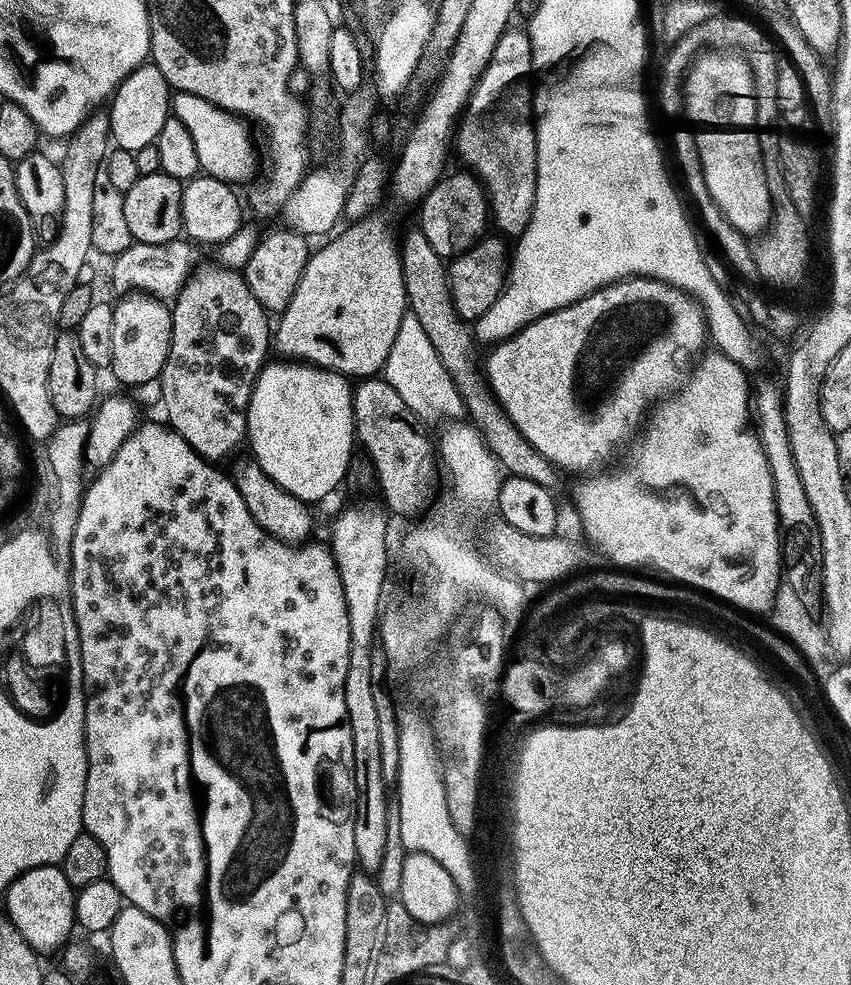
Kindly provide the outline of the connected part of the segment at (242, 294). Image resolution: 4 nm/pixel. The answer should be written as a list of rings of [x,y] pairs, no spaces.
[[[201,263],[188,277],[180,293],[174,297],[174,303],[171,305],[170,350],[164,369],[158,377],[160,404],[168,415],[168,427],[176,431],[203,460],[209,462],[221,462],[220,460],[226,459],[240,443],[245,443],[252,384],[269,359],[268,348],[270,352],[269,313],[265,312],[258,298],[254,298],[250,286],[239,271],[223,263],[215,263]]]

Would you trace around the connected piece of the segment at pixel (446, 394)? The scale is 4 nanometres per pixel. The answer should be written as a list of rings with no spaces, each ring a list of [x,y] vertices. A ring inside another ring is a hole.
[[[411,312],[406,313],[401,320],[394,344],[383,365],[382,377],[396,390],[402,401],[419,419],[428,421],[446,417],[446,420],[454,420],[461,417],[465,411],[457,386],[446,368],[442,366],[420,321]],[[460,414],[461,416],[458,416]]]

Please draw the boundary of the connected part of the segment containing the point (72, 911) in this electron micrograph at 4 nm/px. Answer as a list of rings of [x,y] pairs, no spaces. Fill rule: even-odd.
[[[47,864],[34,870],[26,870],[3,896],[3,911],[35,952],[59,953],[69,943],[68,935],[76,924],[76,892],[66,878],[63,867]]]

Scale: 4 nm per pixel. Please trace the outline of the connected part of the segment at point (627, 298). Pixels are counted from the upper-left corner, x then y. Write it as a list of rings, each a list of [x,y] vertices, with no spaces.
[[[629,276],[627,280],[619,280],[604,288],[594,290],[586,298],[582,298],[562,310],[554,310],[550,314],[530,322],[518,334],[500,341],[489,351],[492,353],[489,354],[488,361],[485,364],[483,362],[482,372],[496,401],[502,406],[502,410],[510,418],[510,422],[514,422],[514,426],[522,434],[522,438],[526,442],[530,442],[530,446],[534,446],[534,450],[538,450],[538,454],[542,454],[542,458],[546,458],[549,464],[555,466],[561,473],[588,474],[607,465],[604,463],[611,458],[612,451],[623,440],[630,439],[629,441],[631,441],[633,439],[632,431],[640,423],[641,425],[645,423],[646,413],[649,409],[679,389],[682,381],[689,375],[690,365],[705,351],[704,328],[706,329],[704,309],[701,308],[699,301],[689,296],[687,292],[664,284],[661,280],[648,280],[644,276]]]

